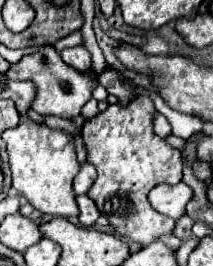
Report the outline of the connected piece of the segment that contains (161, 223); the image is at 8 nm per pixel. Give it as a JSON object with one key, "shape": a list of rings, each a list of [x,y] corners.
{"shape":[[[137,100],[127,106],[109,104],[103,112],[85,120],[81,128],[89,162],[99,174],[89,196],[119,236],[141,246],[171,236],[175,230],[175,220],[151,208],[147,192],[158,184],[177,184],[183,177],[181,152],[153,132],[153,112],[153,104],[141,104]]]}

